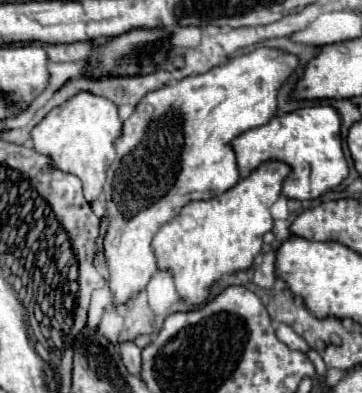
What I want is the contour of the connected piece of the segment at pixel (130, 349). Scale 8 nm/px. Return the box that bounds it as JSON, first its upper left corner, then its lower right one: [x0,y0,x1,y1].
[118,342,140,376]

